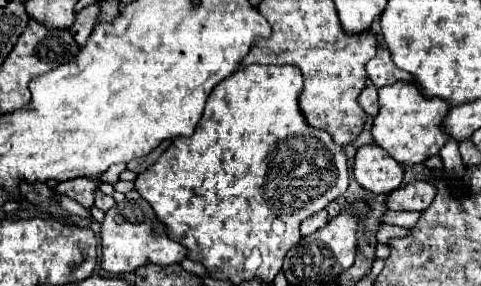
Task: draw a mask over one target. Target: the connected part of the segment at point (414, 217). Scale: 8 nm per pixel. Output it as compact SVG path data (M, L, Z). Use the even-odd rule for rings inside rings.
M388 210L388 214L384 214L382 224L394 224L394 226L404 226L404 228L412 228L420 218L420 212L392 212Z

